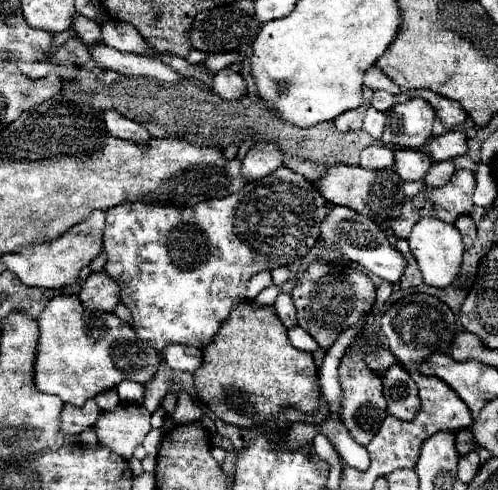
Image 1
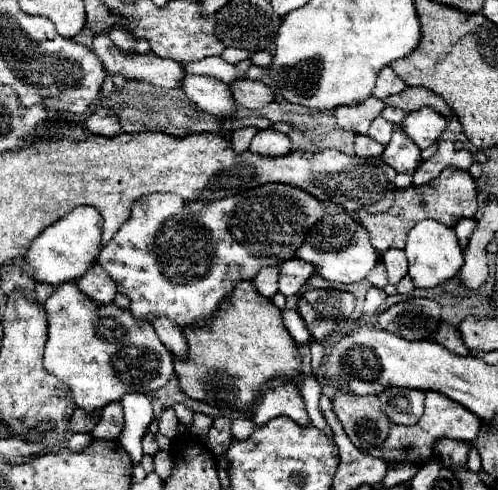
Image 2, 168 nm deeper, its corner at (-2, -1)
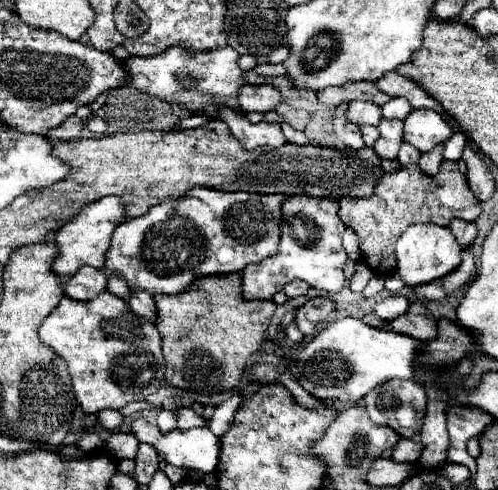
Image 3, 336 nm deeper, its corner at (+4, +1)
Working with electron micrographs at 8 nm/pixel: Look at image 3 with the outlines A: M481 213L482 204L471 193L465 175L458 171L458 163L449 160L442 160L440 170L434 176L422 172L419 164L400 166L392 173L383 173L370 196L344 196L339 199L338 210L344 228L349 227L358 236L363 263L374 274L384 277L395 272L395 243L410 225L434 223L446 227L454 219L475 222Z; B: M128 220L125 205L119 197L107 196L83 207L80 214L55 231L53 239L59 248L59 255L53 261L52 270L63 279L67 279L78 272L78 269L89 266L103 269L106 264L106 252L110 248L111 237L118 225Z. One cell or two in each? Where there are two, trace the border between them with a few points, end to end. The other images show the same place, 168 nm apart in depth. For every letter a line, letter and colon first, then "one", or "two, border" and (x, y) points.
A: one
B: one

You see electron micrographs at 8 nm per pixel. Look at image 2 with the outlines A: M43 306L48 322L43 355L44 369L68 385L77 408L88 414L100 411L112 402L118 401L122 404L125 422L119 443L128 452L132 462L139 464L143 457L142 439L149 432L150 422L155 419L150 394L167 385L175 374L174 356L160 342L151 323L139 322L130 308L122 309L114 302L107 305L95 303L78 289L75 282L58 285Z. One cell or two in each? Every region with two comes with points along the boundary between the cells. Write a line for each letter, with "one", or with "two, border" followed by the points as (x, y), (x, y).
A: two, border (149, 396), (139, 391), (129, 391), (119, 402)

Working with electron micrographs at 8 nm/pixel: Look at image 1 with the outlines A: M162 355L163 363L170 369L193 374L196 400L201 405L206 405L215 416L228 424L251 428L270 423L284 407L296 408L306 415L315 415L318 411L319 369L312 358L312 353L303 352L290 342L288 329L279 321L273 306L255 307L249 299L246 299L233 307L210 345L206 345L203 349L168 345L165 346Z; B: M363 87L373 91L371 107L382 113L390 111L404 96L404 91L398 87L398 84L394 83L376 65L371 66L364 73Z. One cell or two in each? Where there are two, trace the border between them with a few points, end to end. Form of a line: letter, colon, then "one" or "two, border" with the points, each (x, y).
A: two, border (202, 349), (201, 364), (193, 373)
B: two, border (373, 91), (383, 89), (400, 97)

